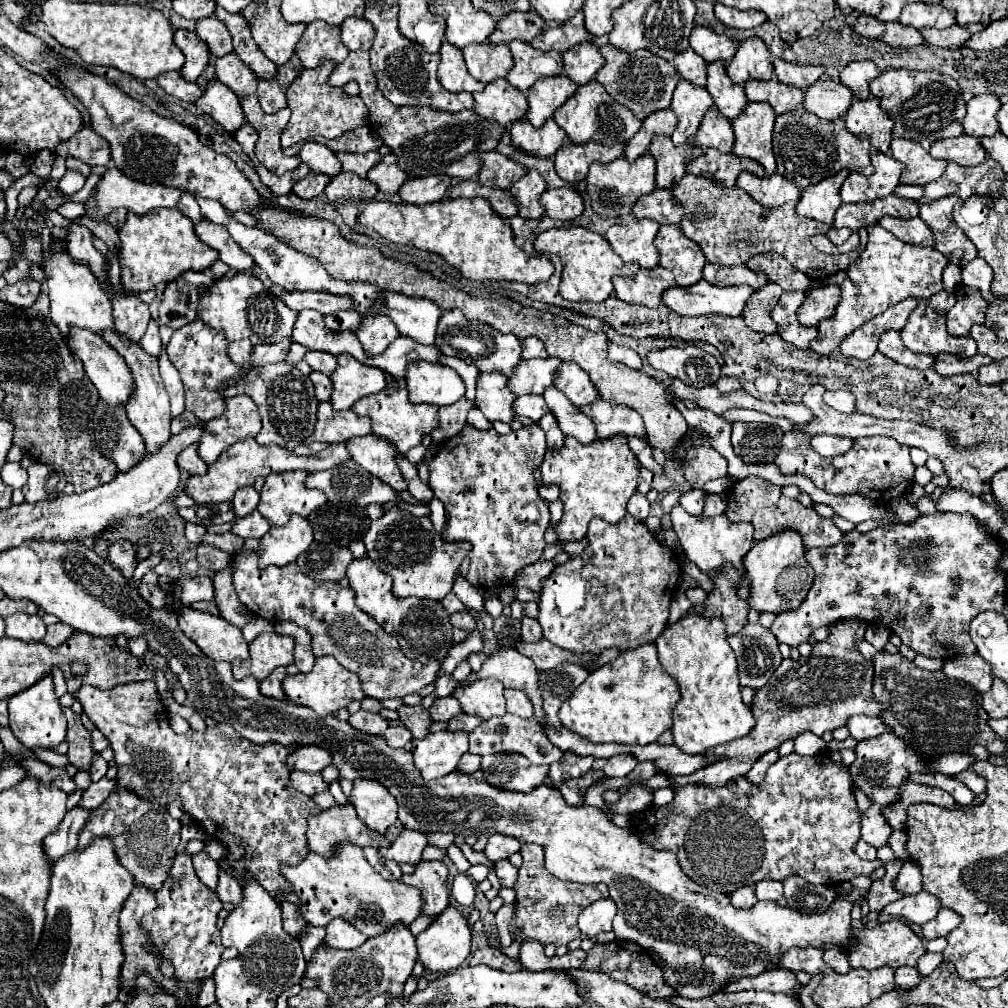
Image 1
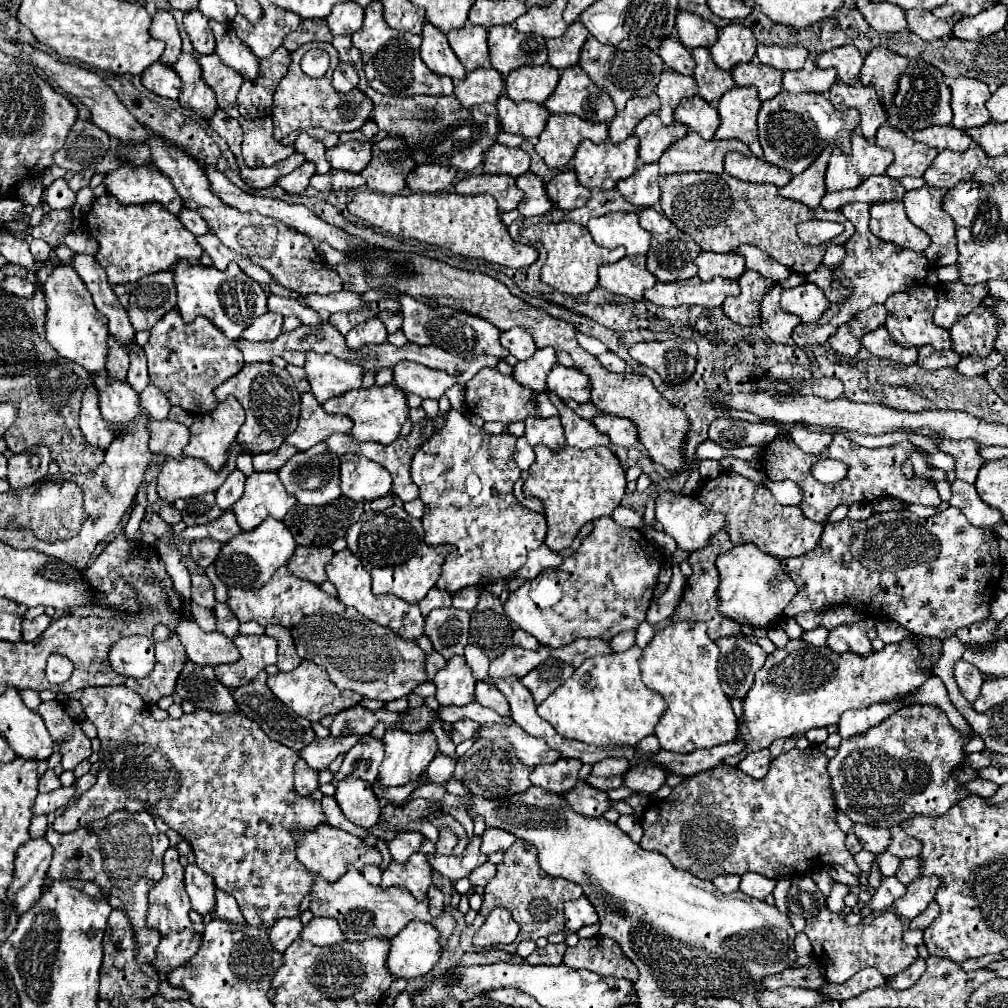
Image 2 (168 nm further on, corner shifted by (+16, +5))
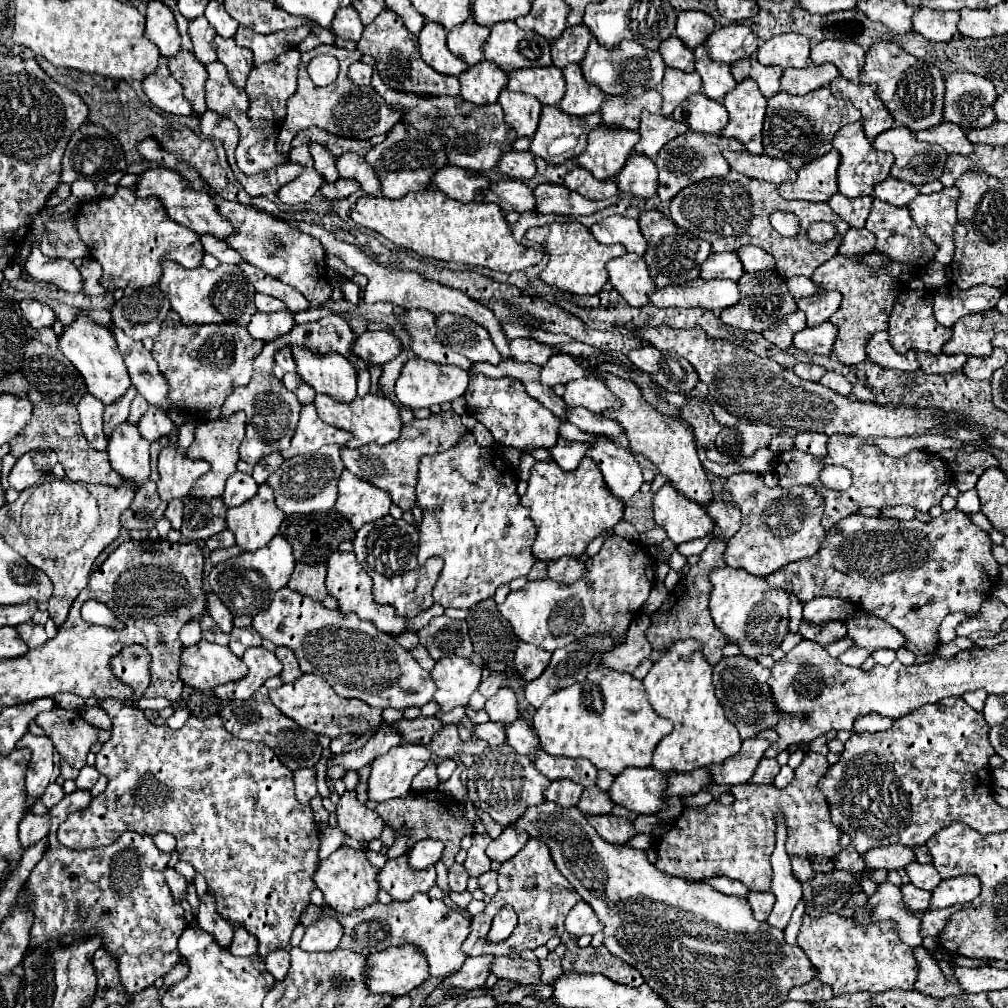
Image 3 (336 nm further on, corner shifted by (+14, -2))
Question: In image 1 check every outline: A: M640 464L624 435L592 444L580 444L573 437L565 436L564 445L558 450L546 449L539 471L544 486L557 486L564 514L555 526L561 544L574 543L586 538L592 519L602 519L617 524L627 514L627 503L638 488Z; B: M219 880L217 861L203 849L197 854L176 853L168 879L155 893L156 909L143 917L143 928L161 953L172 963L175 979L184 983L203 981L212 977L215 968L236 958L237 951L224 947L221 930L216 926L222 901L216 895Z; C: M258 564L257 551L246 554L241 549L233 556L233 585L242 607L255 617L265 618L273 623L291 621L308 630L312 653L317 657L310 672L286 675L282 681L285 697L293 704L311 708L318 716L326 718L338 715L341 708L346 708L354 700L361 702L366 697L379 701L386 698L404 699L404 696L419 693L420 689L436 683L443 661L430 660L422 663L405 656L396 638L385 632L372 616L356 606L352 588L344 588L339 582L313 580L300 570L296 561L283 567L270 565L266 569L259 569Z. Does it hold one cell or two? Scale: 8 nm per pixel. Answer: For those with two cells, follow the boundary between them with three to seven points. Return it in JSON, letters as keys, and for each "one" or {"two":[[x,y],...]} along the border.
{"A":"one","B":{"two":[[192,855],[191,859],[195,874],[209,890],[215,893]]},"C":{"two":[[317,657],[331,655],[359,679],[366,696]]}}

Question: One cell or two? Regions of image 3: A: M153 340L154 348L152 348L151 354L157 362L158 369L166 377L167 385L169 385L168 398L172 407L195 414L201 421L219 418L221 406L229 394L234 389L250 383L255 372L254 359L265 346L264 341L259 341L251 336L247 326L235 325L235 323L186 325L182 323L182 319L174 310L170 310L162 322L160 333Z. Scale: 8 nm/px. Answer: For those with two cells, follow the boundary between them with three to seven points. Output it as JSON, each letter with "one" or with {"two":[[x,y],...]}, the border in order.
{"A":"one"}

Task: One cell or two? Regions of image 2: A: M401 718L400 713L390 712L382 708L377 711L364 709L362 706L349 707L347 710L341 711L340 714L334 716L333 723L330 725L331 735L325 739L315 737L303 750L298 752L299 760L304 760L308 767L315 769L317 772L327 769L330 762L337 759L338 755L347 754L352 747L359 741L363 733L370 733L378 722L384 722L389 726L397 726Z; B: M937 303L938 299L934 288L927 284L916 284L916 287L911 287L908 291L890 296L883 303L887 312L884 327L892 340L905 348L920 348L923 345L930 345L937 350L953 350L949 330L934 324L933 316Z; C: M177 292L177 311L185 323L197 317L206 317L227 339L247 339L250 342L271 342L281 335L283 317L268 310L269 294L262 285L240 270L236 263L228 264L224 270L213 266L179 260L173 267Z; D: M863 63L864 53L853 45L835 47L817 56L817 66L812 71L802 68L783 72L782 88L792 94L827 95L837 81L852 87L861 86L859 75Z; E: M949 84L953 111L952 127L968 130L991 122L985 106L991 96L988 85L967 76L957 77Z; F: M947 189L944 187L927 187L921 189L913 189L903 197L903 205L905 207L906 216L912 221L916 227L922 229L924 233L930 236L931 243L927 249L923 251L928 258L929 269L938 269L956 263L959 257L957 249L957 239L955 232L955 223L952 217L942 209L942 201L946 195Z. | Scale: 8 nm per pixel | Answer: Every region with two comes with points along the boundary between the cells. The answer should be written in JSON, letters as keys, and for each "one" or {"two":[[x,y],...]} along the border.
{"A":{"two":[[331,735],[355,734],[358,736]]},"B":"one","C":{"two":[[269,310],[255,318],[242,332],[241,337]]},"D":{"two":[[816,66],[819,68],[833,68],[836,72],[837,80]]},"E":"one","F":"one"}

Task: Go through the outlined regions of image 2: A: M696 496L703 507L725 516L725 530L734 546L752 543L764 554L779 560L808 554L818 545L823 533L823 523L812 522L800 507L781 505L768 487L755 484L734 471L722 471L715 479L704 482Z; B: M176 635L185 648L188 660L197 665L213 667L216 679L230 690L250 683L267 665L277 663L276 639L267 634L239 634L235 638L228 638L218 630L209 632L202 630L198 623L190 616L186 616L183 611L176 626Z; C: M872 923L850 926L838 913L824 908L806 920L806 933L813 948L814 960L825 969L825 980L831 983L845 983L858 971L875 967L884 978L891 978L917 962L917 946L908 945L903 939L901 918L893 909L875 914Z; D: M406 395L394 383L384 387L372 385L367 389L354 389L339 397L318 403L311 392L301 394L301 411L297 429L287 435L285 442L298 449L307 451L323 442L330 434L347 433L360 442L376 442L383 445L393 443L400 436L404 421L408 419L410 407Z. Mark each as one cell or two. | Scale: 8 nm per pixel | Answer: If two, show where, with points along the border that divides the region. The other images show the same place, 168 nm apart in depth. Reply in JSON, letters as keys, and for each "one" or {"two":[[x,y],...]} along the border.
{"A":"one","B":{"two":[[233,638],[233,643],[239,652],[239,659],[234,662],[219,663],[213,667]]},"C":"one","D":{"two":[[322,404],[321,406],[328,412],[345,414],[351,420],[352,426],[349,434]]}}

